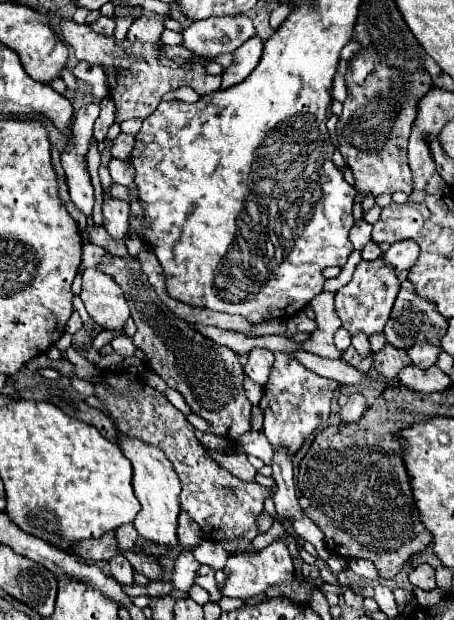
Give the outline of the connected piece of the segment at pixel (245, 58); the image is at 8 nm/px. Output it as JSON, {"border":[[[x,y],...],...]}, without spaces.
{"border":[[[253,36],[253,40],[247,40],[241,48],[237,48],[237,52],[233,52],[233,64],[223,72],[221,88],[231,88],[243,82],[255,70],[255,64],[259,64],[261,50],[263,40],[259,36]]]}

